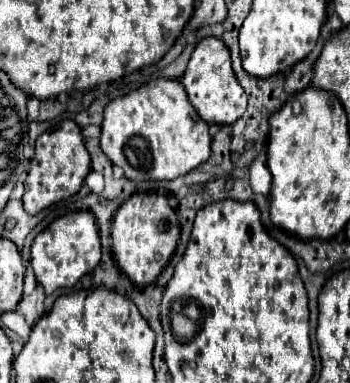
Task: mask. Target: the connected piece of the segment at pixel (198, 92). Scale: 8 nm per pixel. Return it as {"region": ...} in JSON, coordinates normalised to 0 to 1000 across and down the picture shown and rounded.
{"region":[[[577,99],[566,110],[520,198],[520,219],[531,230],[543,272],[594,324],[669,324],[703,287],[703,251],[669,198],[657,136],[623,99]]]}

